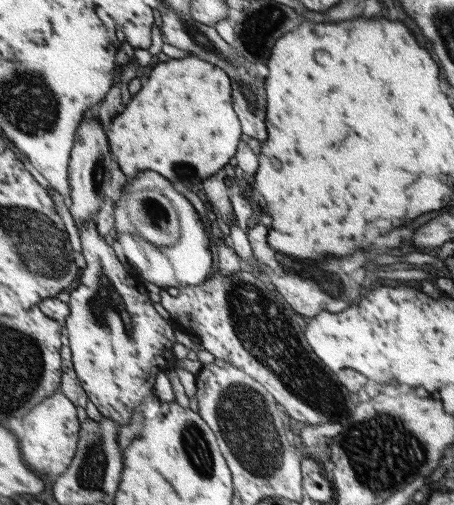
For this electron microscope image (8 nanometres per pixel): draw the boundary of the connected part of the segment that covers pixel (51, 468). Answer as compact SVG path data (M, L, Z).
M59 389L42 401L34 413L22 418L22 427L24 436L20 439L20 445L24 445L24 457L28 457L28 465L40 475L47 475L51 479L60 477L68 469L78 445L81 427L75 405Z

